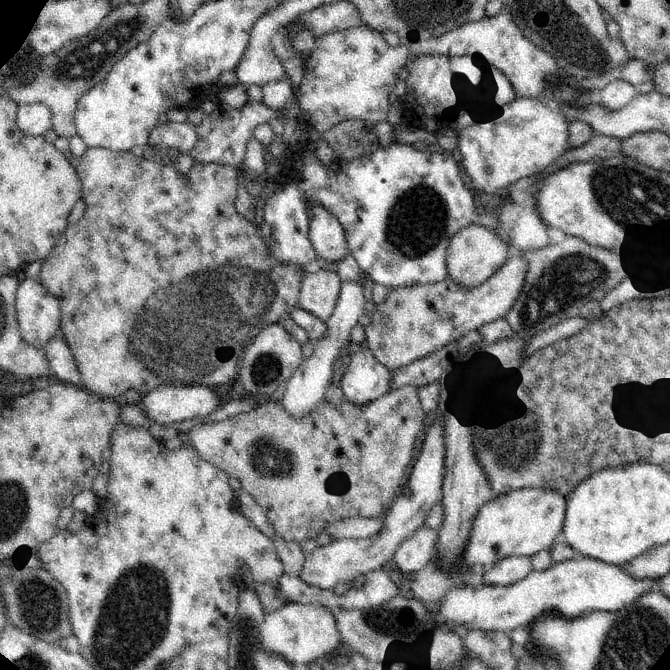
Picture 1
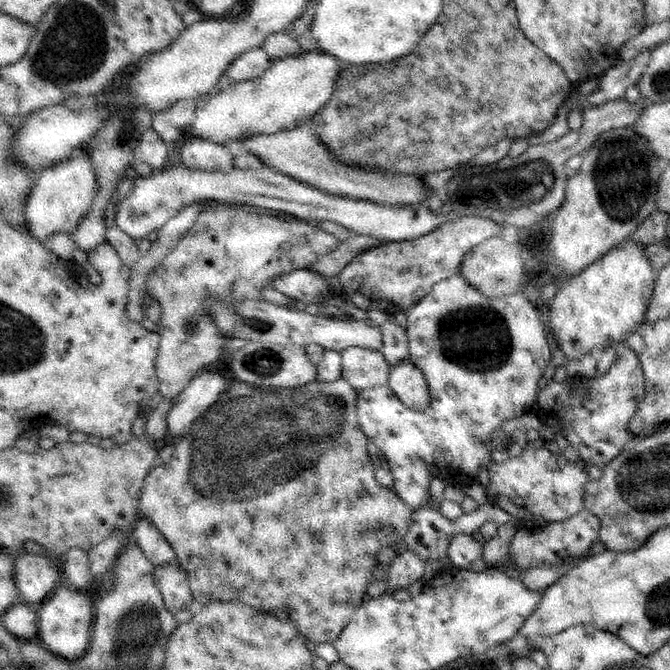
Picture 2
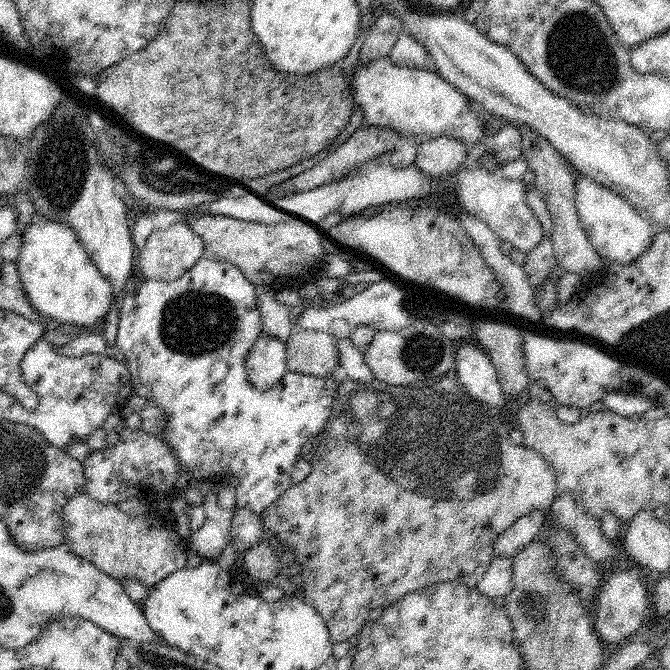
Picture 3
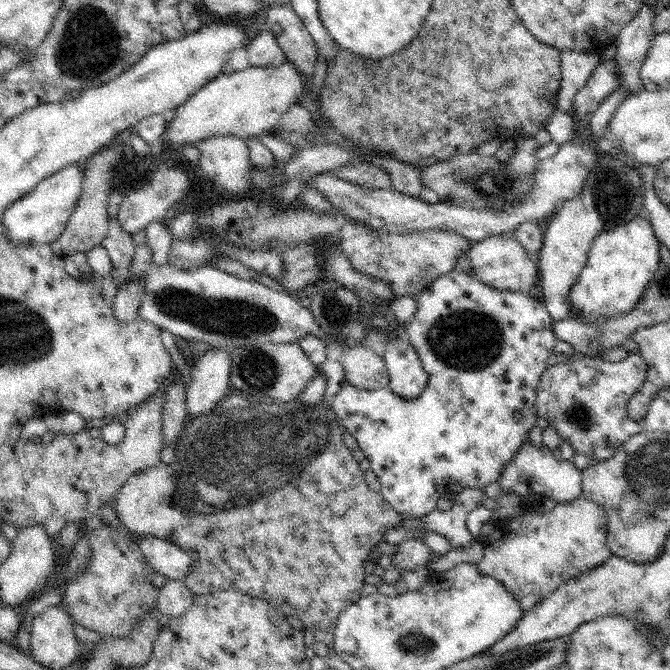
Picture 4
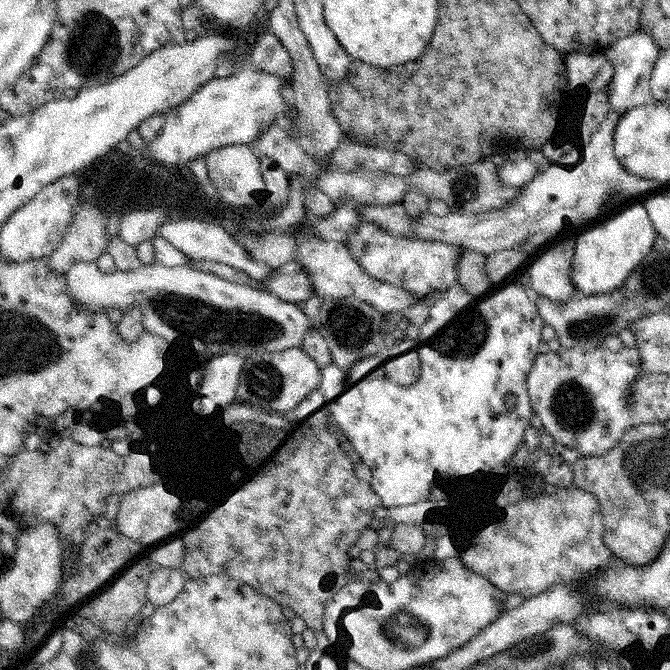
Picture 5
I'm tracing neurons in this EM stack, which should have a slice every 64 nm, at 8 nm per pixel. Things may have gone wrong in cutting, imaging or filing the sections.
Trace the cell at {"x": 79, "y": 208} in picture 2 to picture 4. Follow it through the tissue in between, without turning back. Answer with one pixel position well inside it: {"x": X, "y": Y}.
{"x": 40, "y": 219}

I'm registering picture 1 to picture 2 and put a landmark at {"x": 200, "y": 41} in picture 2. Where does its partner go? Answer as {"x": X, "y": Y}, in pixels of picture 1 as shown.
{"x": 501, "y": 616}

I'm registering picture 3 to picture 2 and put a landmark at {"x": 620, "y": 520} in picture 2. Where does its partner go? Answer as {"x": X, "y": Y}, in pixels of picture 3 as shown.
{"x": 40, "y": 507}

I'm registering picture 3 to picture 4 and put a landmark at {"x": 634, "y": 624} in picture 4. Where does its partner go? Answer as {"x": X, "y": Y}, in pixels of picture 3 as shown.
{"x": 40, "y": 617}

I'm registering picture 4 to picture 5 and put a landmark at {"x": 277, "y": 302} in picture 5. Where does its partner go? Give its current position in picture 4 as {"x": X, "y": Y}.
{"x": 268, "y": 290}

